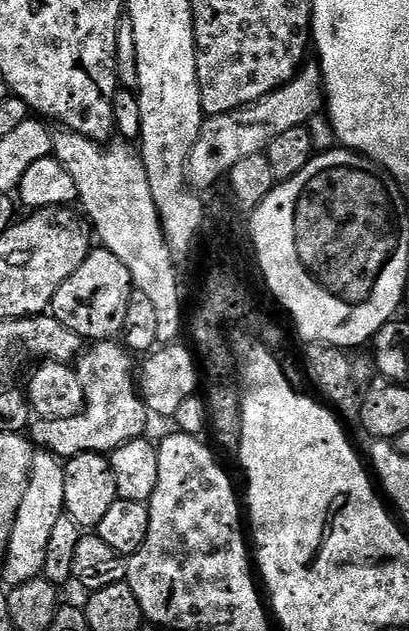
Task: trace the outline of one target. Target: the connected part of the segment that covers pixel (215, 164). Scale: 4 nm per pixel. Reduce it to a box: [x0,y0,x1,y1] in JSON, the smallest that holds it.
[187,65,325,193]

